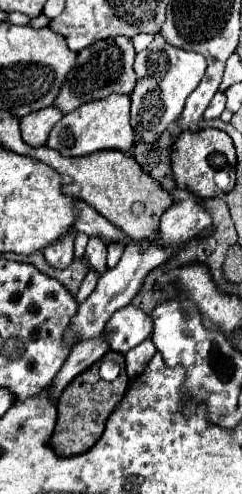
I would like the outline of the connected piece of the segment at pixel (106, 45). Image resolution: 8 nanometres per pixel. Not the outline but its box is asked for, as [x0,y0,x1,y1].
[55,37,137,113]

